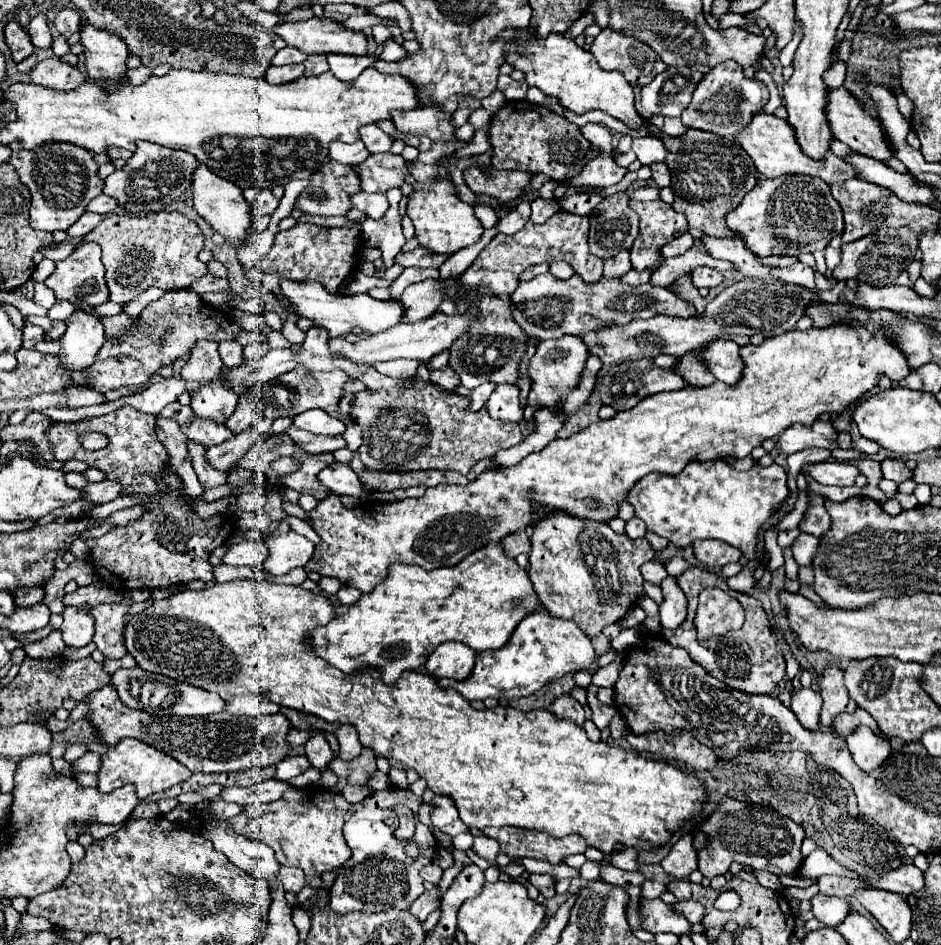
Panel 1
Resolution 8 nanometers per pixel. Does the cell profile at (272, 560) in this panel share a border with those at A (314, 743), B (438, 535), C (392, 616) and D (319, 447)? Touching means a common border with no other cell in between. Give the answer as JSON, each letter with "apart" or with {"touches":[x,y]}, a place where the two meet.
{"A":"apart","B":{"touches":[311,557]},"C":"apart","D":"apart"}

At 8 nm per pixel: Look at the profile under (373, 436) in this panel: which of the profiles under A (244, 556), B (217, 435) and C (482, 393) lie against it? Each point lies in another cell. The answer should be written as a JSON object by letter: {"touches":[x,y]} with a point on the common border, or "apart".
{"A":"apart","B":"apart","C":{"touches":[472,410]}}

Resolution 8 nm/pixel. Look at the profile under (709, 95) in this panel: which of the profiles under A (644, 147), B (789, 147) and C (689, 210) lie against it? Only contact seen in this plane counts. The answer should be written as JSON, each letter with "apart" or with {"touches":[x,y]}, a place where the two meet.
{"A":"apart","B":{"touches":[748,122]},"C":{"touches":[711,132]}}

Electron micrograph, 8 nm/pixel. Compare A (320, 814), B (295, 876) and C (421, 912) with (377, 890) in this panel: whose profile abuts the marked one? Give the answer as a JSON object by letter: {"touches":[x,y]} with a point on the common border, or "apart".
{"A":{"touches":[344,840]},"B":"apart","C":{"touches":[416,898]}}

